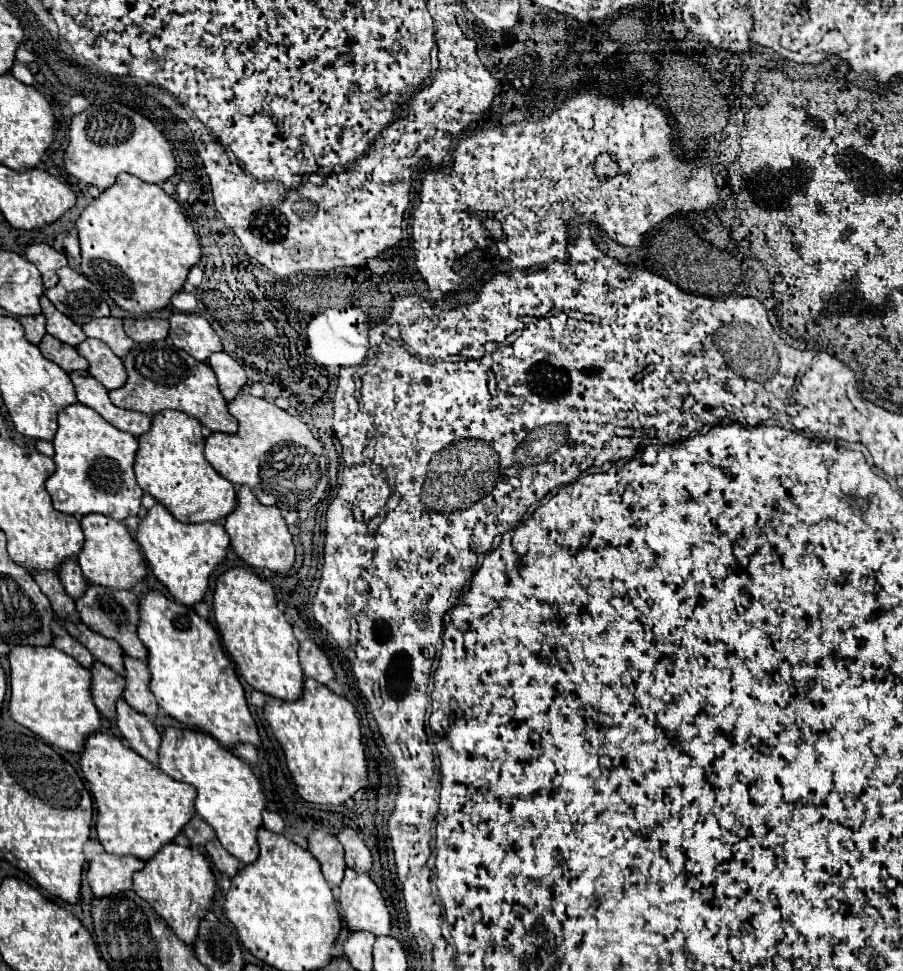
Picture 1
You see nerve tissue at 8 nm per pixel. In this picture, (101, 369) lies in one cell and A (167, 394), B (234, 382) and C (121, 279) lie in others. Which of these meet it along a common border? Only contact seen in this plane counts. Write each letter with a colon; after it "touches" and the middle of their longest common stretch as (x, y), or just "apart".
A: touches (126, 376)
B: apart
C: apart

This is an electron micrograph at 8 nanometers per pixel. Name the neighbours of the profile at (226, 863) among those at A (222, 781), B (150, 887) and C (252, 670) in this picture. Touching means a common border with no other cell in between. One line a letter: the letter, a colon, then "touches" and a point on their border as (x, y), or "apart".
A: touches (227, 851)
B: touches (209, 860)
C: apart

